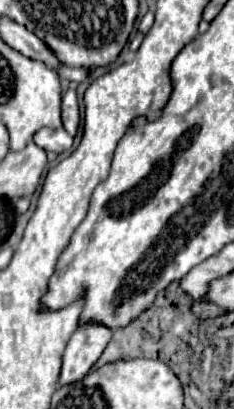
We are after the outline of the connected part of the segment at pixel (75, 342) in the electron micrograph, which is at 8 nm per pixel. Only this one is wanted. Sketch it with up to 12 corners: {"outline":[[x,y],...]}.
{"outline":[[83,322],[71,336],[61,384],[81,380],[113,332]]}

